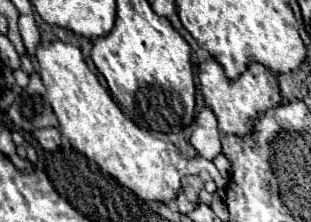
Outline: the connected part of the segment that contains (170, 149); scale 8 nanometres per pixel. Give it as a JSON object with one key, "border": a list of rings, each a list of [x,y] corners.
{"border":[[[54,41],[48,47],[38,45],[36,49],[36,61],[40,65],[38,73],[44,81],[46,93],[48,93],[48,101],[58,117],[60,123],[60,133],[70,141],[70,145],[80,151],[82,155],[86,155],[90,161],[94,161],[104,173],[112,175],[122,187],[130,189],[140,201],[144,203],[170,203],[176,199],[178,191],[180,191],[180,181],[186,175],[197,175],[200,169],[204,169],[210,173],[210,177],[216,183],[217,193],[224,200],[226,198],[226,187],[228,181],[222,177],[212,161],[196,155],[192,160],[184,159],[178,151],[178,147],[174,143],[166,143],[160,141],[156,137],[152,137],[148,131],[142,131],[136,123],[132,123],[128,117],[124,117],[124,113],[118,109],[118,105],[114,103],[114,99],[110,97],[110,93],[100,85],[98,77],[86,67],[86,61],[80,53],[78,47],[70,45],[70,43],[62,43],[62,41]]]}

